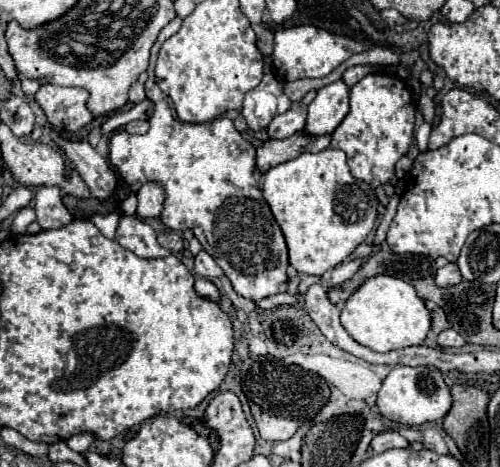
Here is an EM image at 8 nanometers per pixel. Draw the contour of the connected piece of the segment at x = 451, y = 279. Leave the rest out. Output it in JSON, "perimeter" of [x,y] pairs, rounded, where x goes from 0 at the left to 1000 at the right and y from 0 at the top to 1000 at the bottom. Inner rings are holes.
{"perimeter":[[[894,565],[894,570],[878,574],[870,587],[870,608],[882,617],[894,617],[894,612],[906,612],[918,604],[922,604],[922,587],[918,587],[910,565]]]}

